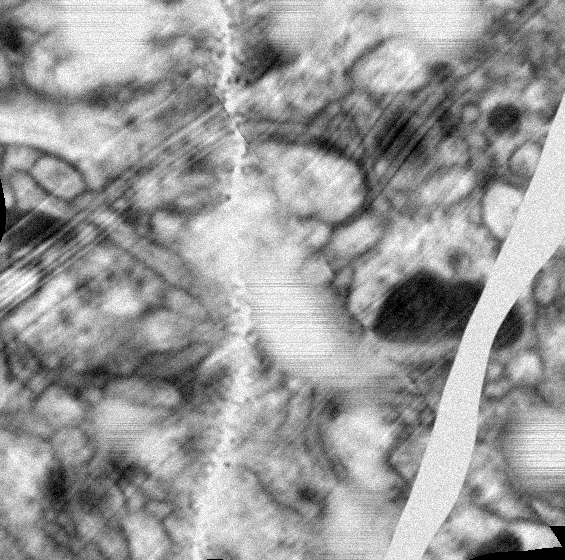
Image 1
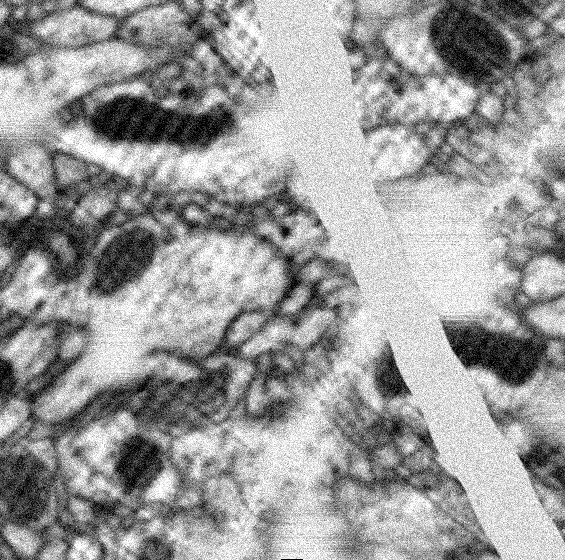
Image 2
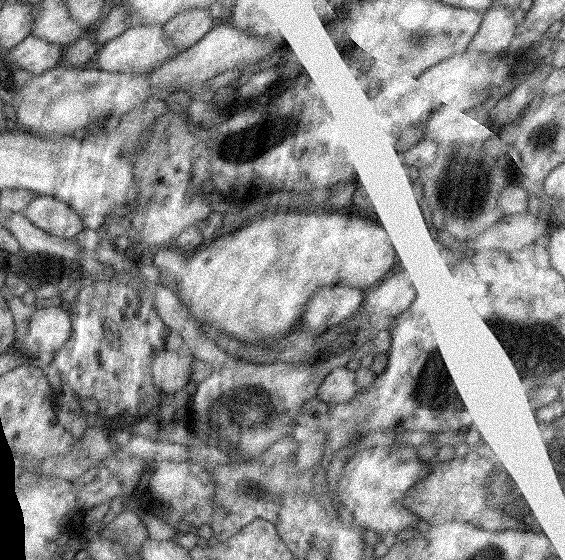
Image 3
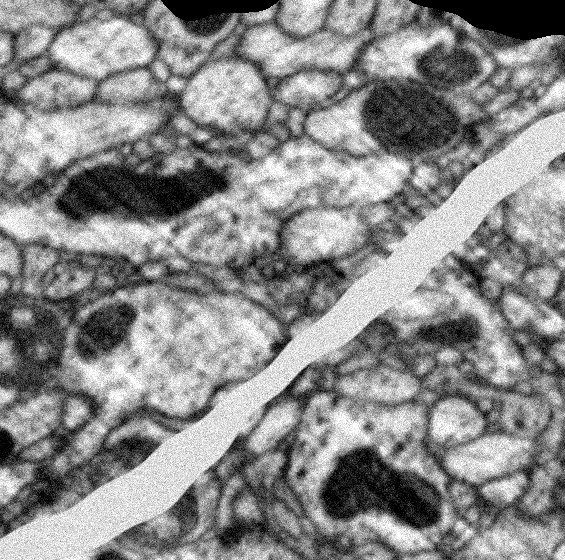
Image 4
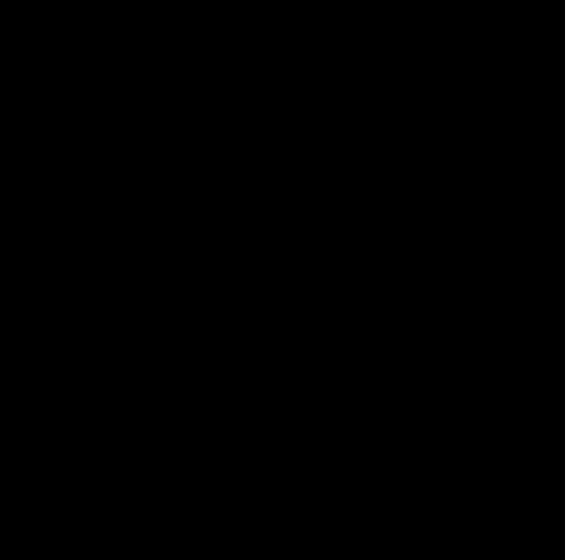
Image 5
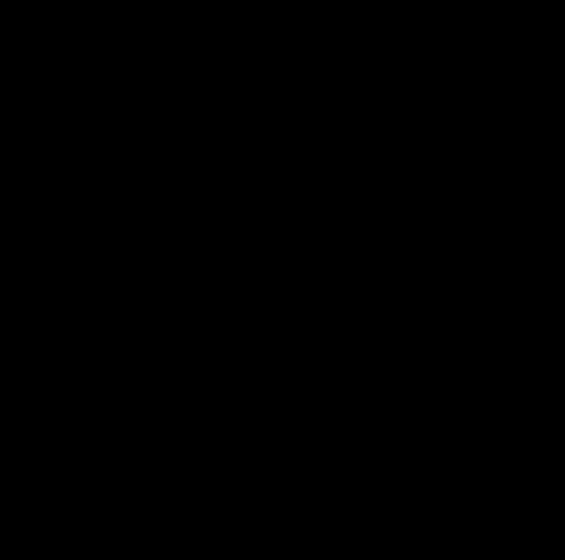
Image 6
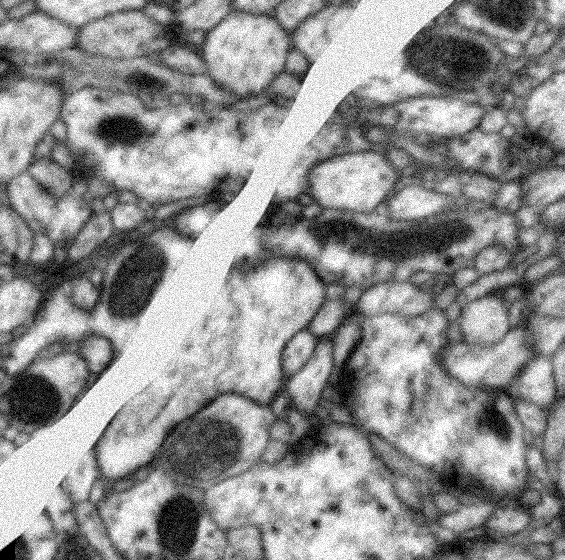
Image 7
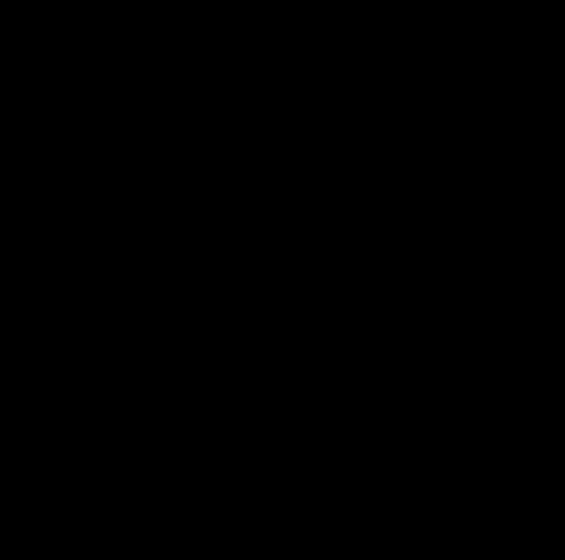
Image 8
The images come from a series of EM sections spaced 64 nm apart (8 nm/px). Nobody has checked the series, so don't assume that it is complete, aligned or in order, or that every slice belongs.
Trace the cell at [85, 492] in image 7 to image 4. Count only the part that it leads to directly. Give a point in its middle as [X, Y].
[0, 485]

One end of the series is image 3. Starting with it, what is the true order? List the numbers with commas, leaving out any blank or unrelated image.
3, 1, 4, 2, 7

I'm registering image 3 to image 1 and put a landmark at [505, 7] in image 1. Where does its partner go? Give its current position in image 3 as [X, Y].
[549, 19]

